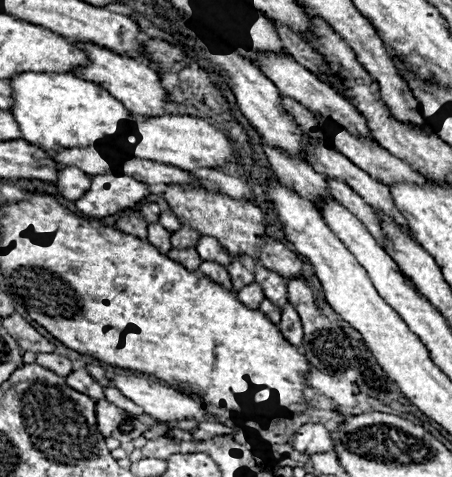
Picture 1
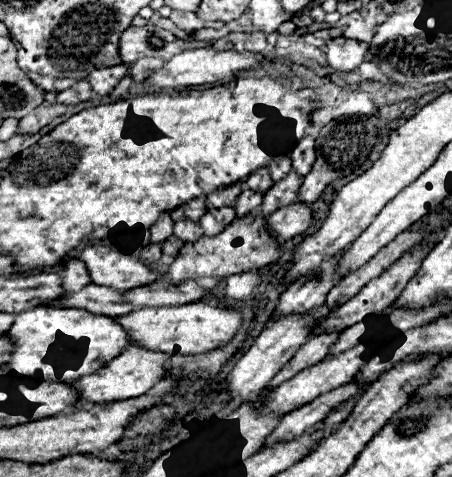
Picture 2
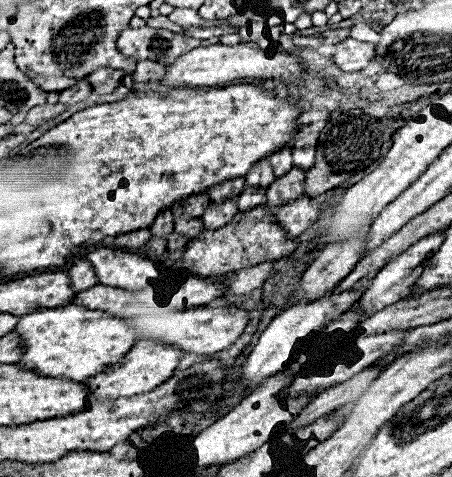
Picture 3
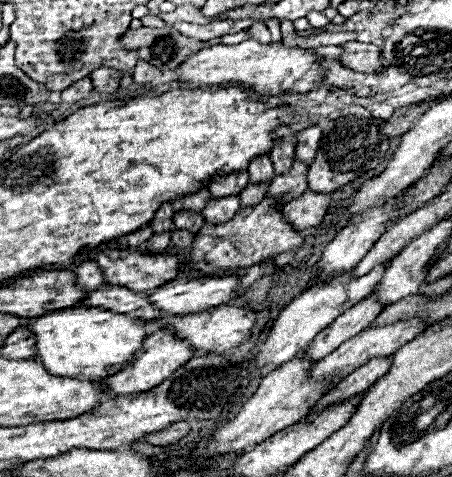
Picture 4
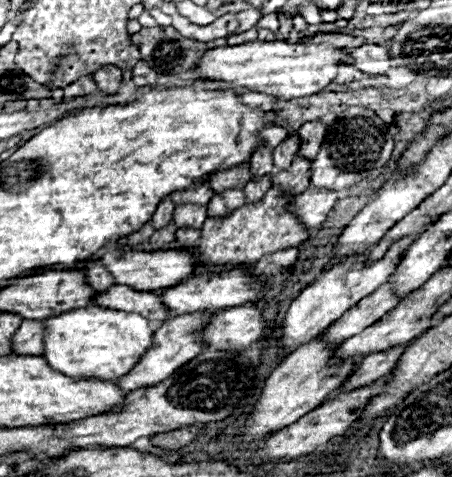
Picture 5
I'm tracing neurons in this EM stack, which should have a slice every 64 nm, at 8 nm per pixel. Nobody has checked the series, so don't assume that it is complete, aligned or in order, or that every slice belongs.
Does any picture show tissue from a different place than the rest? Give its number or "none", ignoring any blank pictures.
none

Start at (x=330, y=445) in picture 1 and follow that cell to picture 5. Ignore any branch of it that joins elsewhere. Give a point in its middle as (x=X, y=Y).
(x=372, y=59)

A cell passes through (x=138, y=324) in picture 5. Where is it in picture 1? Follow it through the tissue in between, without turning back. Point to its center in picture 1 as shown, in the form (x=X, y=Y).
(x=56, y=109)

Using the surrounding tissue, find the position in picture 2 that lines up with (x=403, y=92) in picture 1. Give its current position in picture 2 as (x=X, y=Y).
(x=384, y=407)

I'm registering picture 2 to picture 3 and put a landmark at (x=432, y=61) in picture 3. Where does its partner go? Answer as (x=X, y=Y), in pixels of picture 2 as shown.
(x=432, y=61)

